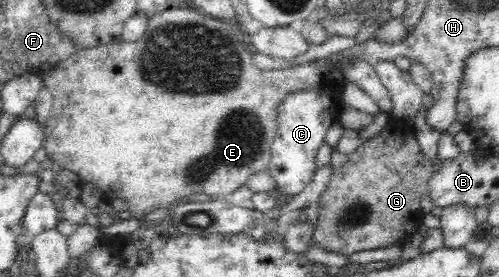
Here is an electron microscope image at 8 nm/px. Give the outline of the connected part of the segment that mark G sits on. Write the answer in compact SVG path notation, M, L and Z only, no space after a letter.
M390 118L386 127L372 140L365 141L355 152L348 155L347 163L331 176L331 181L320 199L319 222L315 226L313 240L317 249L350 256L361 250L375 250L393 245L403 246L401 242L411 237L424 220L420 208L421 198L429 192L429 180L443 164L439 156L425 158L414 135L412 123L403 119Z

